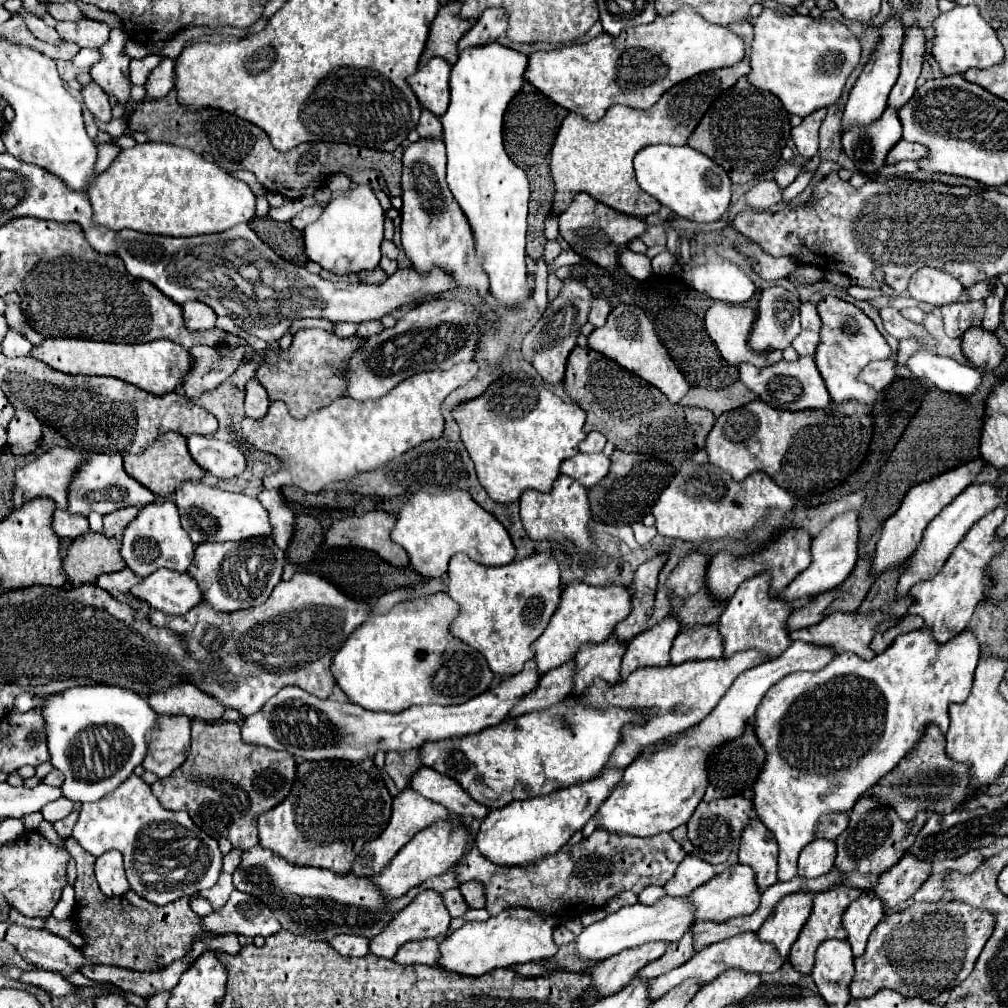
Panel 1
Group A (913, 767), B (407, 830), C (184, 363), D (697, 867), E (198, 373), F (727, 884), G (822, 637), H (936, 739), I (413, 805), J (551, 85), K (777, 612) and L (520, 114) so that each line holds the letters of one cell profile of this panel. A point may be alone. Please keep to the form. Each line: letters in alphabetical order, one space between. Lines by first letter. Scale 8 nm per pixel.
A H
B I
C
D
E
F
G
J
K
L

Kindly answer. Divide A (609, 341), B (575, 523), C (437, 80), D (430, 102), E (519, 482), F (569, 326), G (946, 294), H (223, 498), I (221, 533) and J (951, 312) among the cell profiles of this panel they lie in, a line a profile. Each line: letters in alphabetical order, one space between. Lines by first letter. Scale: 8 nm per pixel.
A
B
C D
E
F
G
H I
J

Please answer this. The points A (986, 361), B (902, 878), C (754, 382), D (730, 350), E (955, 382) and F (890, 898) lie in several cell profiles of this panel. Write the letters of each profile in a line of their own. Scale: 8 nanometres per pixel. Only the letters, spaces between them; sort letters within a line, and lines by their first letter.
A
B F
C
D
E

